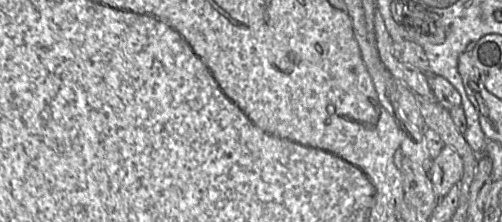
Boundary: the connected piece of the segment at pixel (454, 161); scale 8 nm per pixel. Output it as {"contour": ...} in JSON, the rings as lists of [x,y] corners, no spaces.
{"contour":[[[445,146],[440,154],[431,160],[429,174],[435,194],[442,198],[450,189],[458,185],[463,176],[463,160],[450,146]]]}

